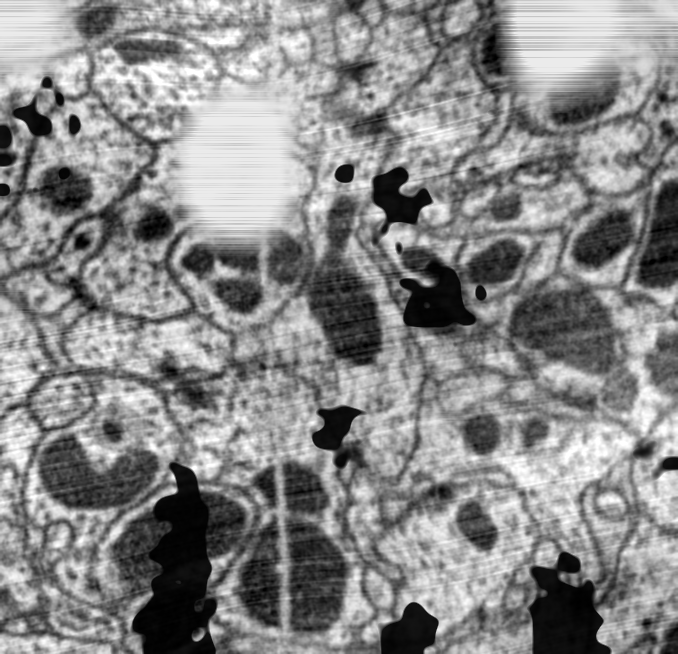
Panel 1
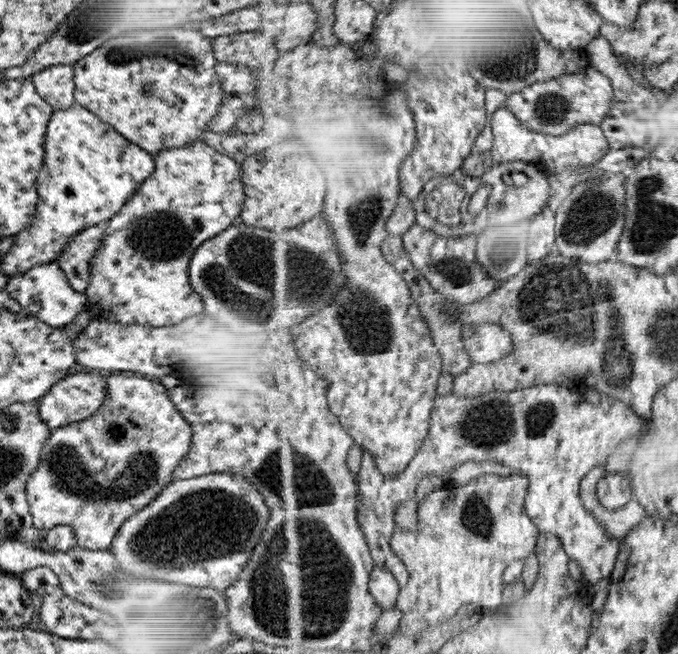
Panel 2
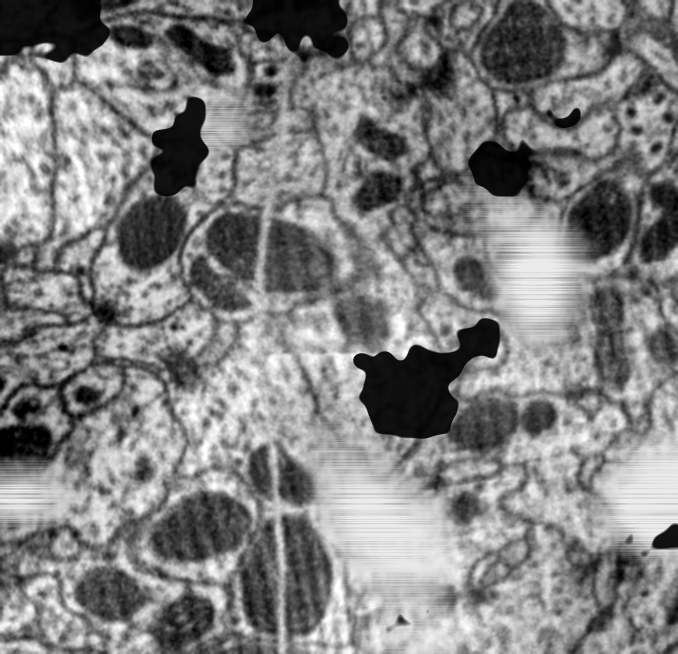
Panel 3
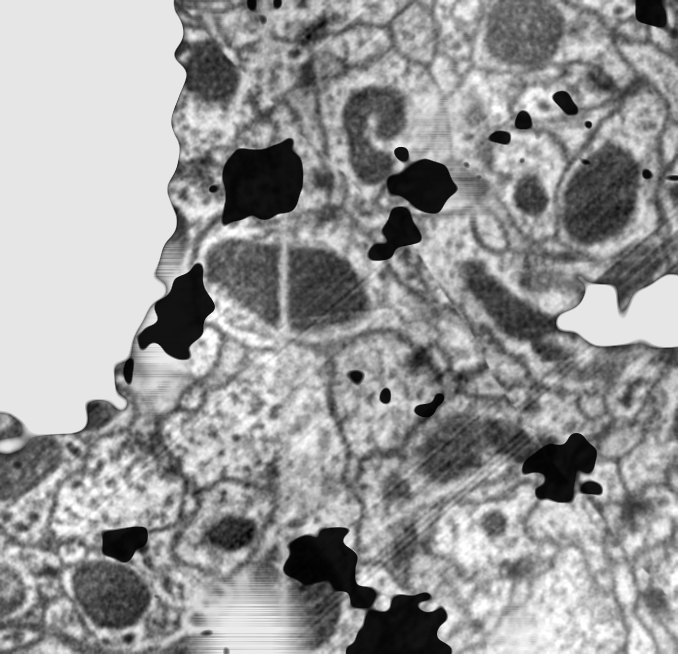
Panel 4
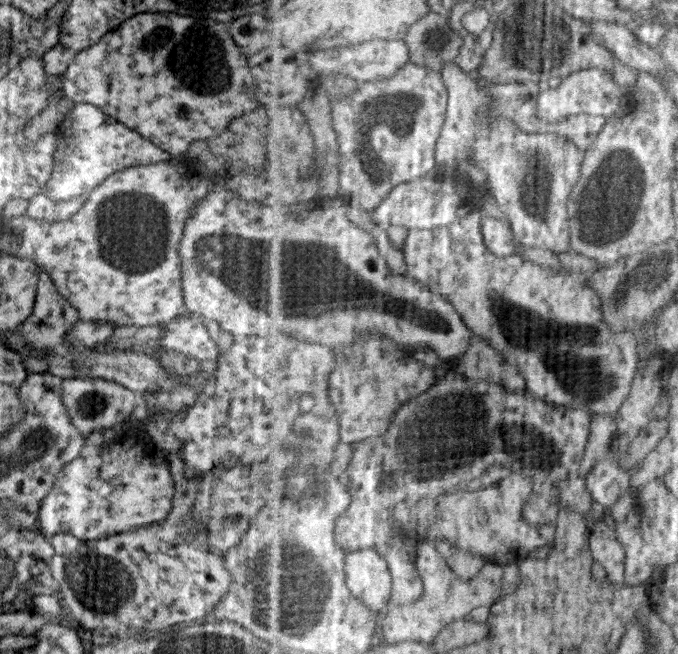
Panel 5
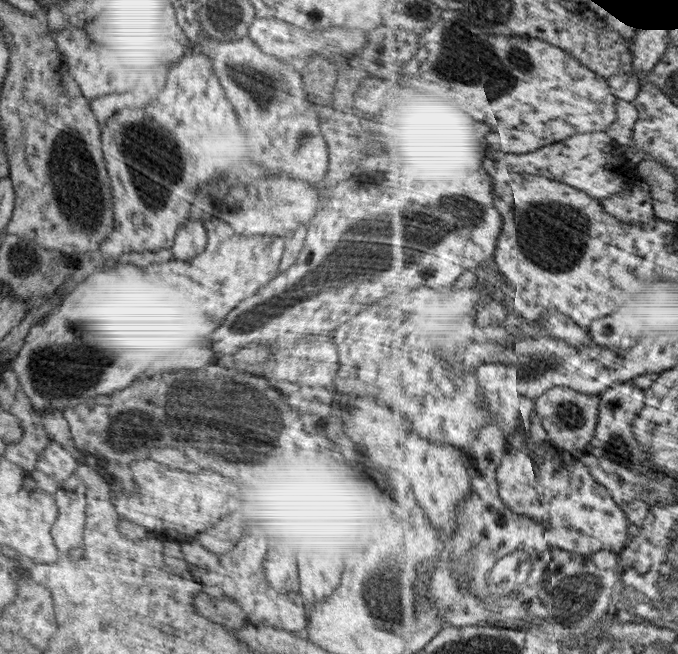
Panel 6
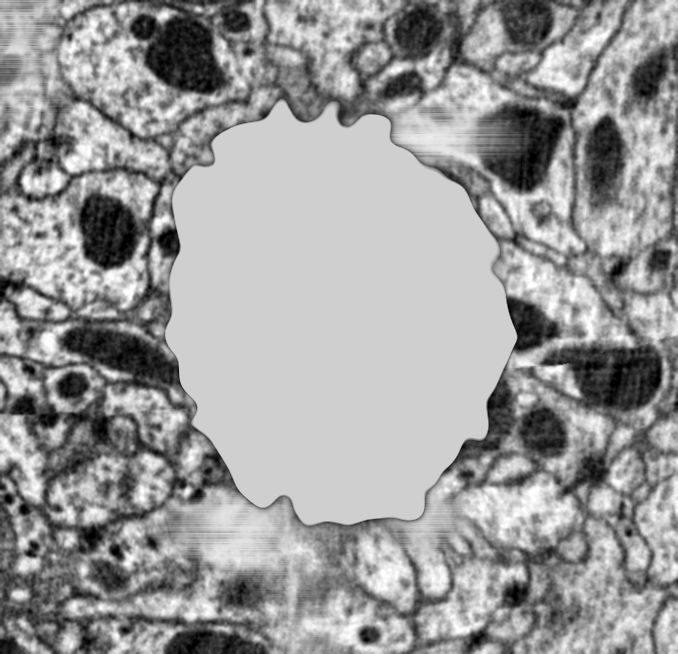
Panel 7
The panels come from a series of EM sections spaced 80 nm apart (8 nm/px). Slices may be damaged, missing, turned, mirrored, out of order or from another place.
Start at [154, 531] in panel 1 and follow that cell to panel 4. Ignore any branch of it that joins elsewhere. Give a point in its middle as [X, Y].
[229, 523]

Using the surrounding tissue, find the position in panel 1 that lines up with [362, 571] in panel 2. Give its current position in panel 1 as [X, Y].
[357, 571]

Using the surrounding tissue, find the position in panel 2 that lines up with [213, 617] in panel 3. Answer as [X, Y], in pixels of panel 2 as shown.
[215, 615]

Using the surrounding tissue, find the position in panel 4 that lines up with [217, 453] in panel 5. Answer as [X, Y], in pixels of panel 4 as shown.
[226, 463]

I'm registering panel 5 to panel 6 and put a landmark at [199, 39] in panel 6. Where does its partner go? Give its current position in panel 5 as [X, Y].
[468, 64]

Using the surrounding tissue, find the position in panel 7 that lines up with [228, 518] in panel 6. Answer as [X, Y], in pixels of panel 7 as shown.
[474, 534]

